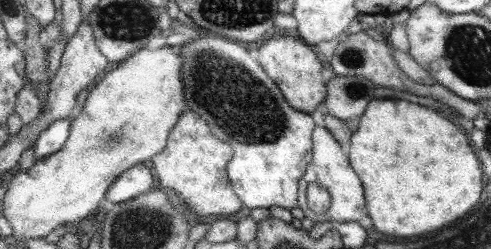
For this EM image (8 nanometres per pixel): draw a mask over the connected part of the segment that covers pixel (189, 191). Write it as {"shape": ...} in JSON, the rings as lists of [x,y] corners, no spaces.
{"shape":[[[191,110],[184,112],[180,122],[173,127],[168,146],[153,157],[152,172],[157,179],[156,187],[173,191],[176,198],[185,200],[194,219],[233,218],[244,206],[228,176],[228,164],[234,154],[236,152],[232,146],[211,134],[199,114]]]}

